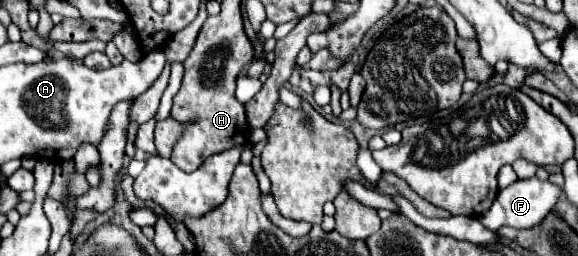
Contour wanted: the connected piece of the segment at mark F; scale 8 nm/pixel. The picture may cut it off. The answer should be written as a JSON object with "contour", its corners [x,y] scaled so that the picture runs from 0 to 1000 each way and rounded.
{"contour":[[[927,691],[896,699],[882,730],[869,738],[862,754],[851,809],[830,848],[830,871],[848,902],[858,902],[869,879],[879,879],[879,887],[889,887],[889,895],[920,895],[920,887],[927,887],[941,863],[941,848],[962,801],[965,770],[969,770],[969,738],[955,715],[948,715],[948,707],[934,707]]]}

